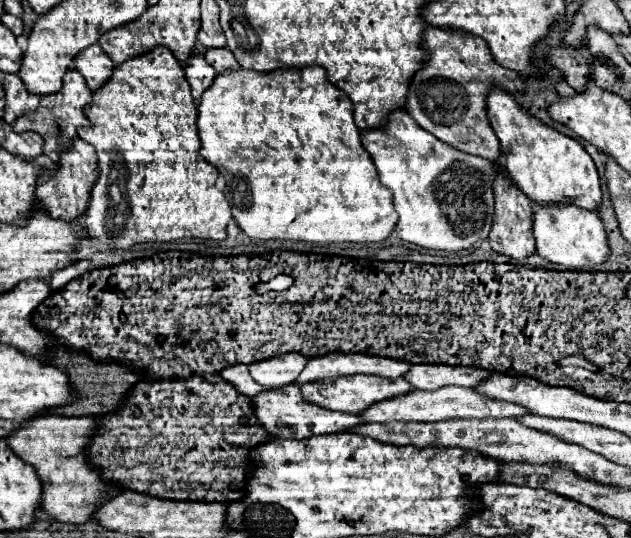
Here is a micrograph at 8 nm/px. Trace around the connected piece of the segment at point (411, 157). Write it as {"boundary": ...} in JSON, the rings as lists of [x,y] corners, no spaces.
{"boundary":[[[406,110],[392,112],[390,120],[384,126],[388,128],[362,132],[362,144],[376,164],[380,182],[394,194],[394,210],[400,214],[396,234],[404,242],[416,244],[426,250],[442,250],[442,252],[470,250],[474,248],[476,242],[484,240],[494,220],[492,184],[496,180],[496,172],[500,172],[500,166],[480,156],[464,154],[444,144],[442,140],[436,140],[434,136],[430,136],[430,132],[424,132],[418,124],[414,124],[412,116],[408,116]]]}

